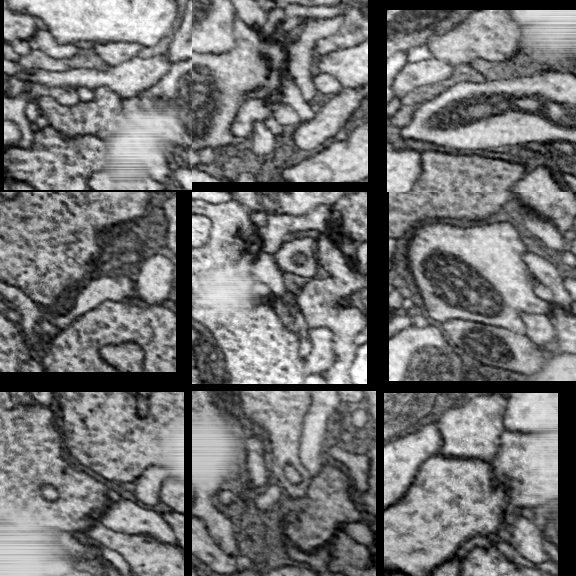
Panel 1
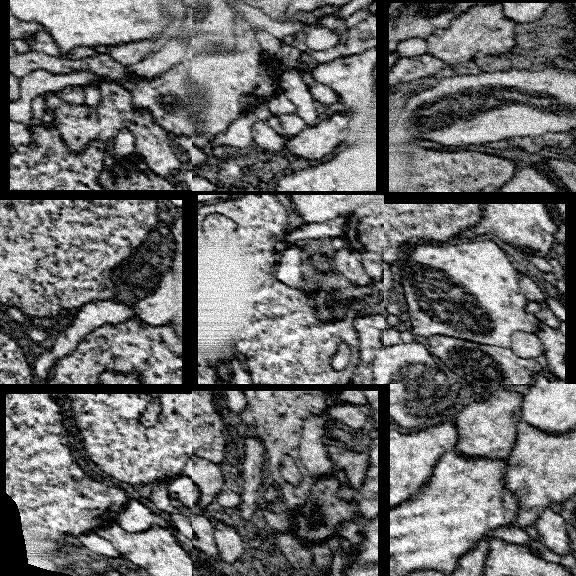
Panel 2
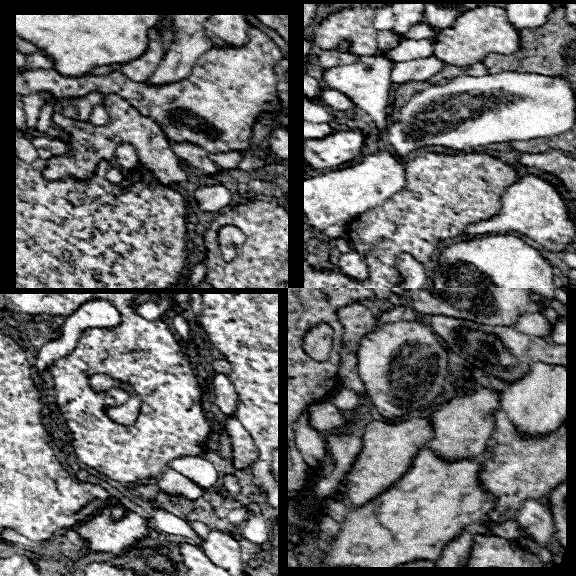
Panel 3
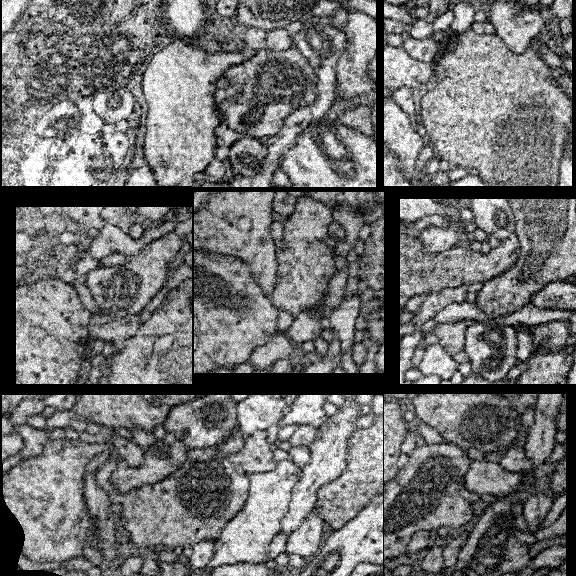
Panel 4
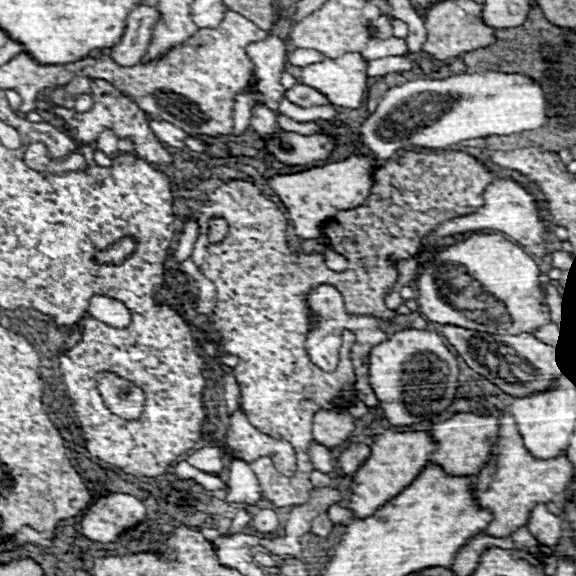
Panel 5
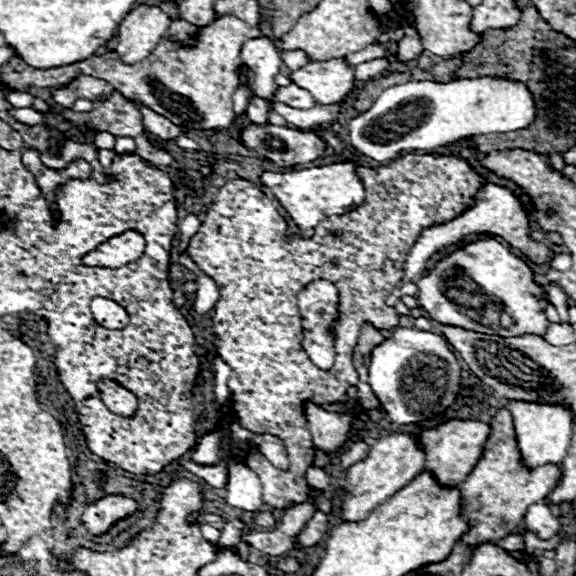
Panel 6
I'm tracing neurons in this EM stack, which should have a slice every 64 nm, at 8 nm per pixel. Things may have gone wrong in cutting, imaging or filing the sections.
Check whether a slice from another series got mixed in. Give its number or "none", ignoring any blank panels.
4

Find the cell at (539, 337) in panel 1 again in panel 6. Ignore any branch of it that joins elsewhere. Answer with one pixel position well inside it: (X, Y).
(558, 334)

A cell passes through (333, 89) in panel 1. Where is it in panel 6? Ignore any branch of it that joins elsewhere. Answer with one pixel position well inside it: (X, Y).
(301, 99)

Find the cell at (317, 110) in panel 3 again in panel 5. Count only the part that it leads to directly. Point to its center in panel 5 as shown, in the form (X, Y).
(317, 113)

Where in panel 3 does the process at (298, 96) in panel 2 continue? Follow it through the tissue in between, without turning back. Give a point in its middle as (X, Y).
(310, 88)

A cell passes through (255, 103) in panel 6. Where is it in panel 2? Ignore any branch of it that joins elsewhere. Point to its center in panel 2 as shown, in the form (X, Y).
(264, 136)

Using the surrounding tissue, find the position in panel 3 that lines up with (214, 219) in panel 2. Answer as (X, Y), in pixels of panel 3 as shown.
(224, 230)

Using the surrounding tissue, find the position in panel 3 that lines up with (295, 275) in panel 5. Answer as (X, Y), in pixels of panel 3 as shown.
(311, 279)

